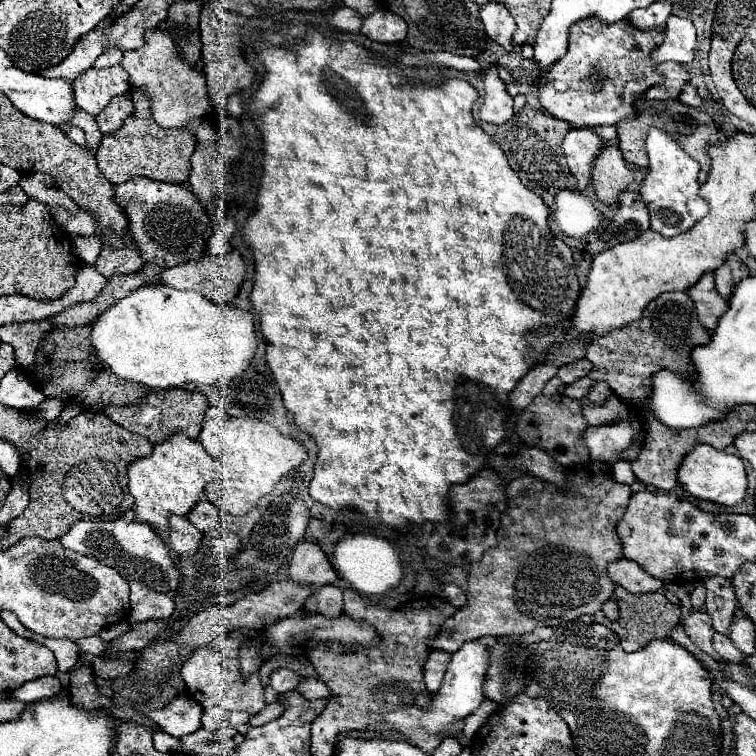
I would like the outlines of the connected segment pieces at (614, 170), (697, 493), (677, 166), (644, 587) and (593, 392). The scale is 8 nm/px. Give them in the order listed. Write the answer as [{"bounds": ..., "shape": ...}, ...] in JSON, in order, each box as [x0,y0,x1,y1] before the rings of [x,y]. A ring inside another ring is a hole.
[{"bounds":[592,139,634,203],"shape":[[[604,139],[604,147],[594,159],[592,185],[604,203],[616,203],[618,193],[634,179],[628,163],[624,161],[618,143]]]},{"bounds":[678,445,746,507],"shape":[[[698,445],[684,457],[684,461],[678,469],[678,483],[694,499],[730,507],[730,505],[736,505],[738,501],[742,501],[742,497],[746,493],[744,461],[726,451],[718,451],[710,445]]]},{"bounds":[640,127,708,237],"shape":[[[652,127],[646,137],[646,153],[648,153],[648,171],[640,183],[640,197],[650,211],[650,229],[658,231],[664,237],[674,237],[690,229],[696,221],[700,221],[708,213],[706,201],[698,195],[698,171],[700,165],[694,161],[682,145],[662,127]]]},{"bounds":[608,559,664,593],"shape":[[[618,559],[610,563],[608,575],[616,585],[624,587],[630,593],[648,593],[648,591],[658,591],[664,587],[660,579],[650,577],[638,563],[628,559]]]},{"bounds":[588,381,612,403],"shape":[[[594,381],[594,385],[590,387],[590,393],[588,393],[588,399],[592,403],[602,403],[610,393],[612,391],[610,391],[610,387],[604,381]]]}]

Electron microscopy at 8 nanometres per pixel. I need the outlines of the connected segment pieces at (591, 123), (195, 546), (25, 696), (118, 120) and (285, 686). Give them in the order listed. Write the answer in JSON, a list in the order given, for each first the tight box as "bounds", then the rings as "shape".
[{"bounds":[522,21,662,127],"shape":[[[580,21],[570,29],[568,53],[560,57],[544,77],[534,83],[522,83],[522,93],[534,93],[542,107],[556,119],[570,123],[572,127],[600,127],[600,125],[616,125],[626,117],[634,117],[634,101],[642,97],[646,87],[662,83],[662,75],[656,73],[654,65],[650,65],[648,53],[662,41],[662,29],[654,31],[638,31],[628,21],[618,21],[612,25],[600,21]]]},{"bounds":[168,513,202,555],"shape":[[[170,513],[170,527],[168,527],[170,549],[174,549],[178,555],[196,553],[200,549],[200,541],[202,533],[186,517]]]},{"bounds":[12,677,61,703],"shape":[[[40,677],[40,679],[28,681],[20,689],[16,689],[12,695],[18,701],[28,703],[28,701],[36,701],[36,699],[42,699],[42,697],[52,697],[52,695],[56,695],[61,689],[58,677]]]},{"bounds":[96,95,134,135],"shape":[[[118,95],[110,101],[110,105],[106,105],[98,115],[96,115],[96,123],[102,135],[110,135],[114,133],[118,127],[122,127],[122,121],[134,111],[132,99],[128,95]]]},{"bounds":[270,669,292,693],"shape":[[[274,669],[270,673],[270,685],[278,693],[286,693],[292,689],[292,671],[290,669]]]}]

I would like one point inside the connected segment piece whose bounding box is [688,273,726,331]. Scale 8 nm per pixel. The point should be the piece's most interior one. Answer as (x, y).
(709, 303)

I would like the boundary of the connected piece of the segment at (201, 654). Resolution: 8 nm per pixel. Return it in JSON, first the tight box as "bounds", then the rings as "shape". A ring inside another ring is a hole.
{"bounds":[180,631,266,731],"shape":[[[232,631],[230,635],[220,639],[220,647],[208,645],[208,647],[196,649],[192,653],[192,657],[182,666],[180,673],[190,695],[194,699],[198,699],[202,707],[208,707],[208,709],[204,709],[204,715],[202,715],[204,729],[210,729],[210,731],[226,729],[228,727],[226,711],[230,711],[232,727],[238,727],[238,725],[248,723],[252,715],[260,713],[266,707],[264,705],[264,687],[260,683],[258,673],[250,675],[248,679],[242,679],[238,673],[238,645],[242,643],[242,639],[244,639],[244,635],[240,631]]]}

